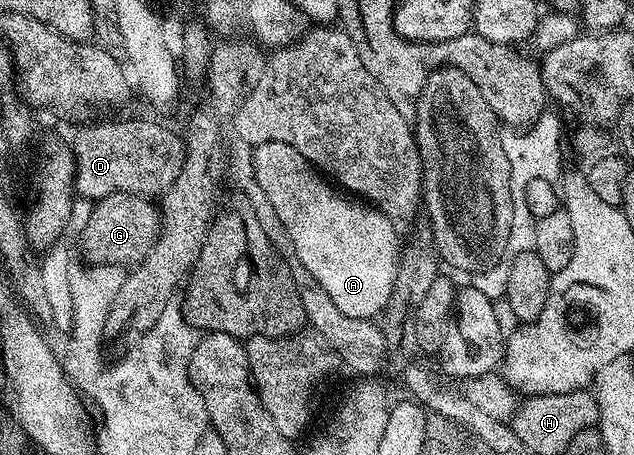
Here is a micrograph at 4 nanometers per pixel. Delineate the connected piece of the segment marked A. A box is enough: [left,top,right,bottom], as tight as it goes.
[253,142,399,320]

